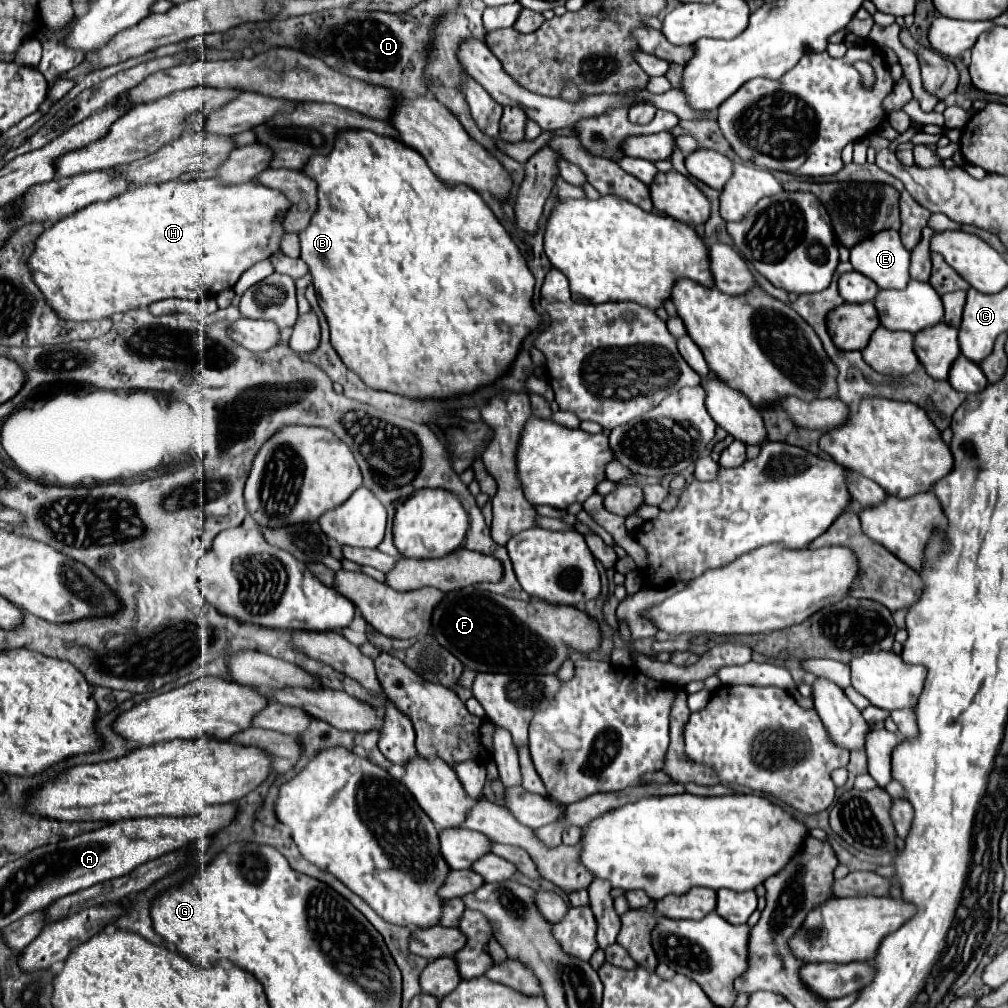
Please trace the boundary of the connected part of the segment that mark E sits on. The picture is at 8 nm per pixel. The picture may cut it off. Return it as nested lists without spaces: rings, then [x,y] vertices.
[[[899,231],[877,233],[851,249],[851,265],[877,283],[879,289],[905,289],[909,283],[911,255],[903,247]]]

